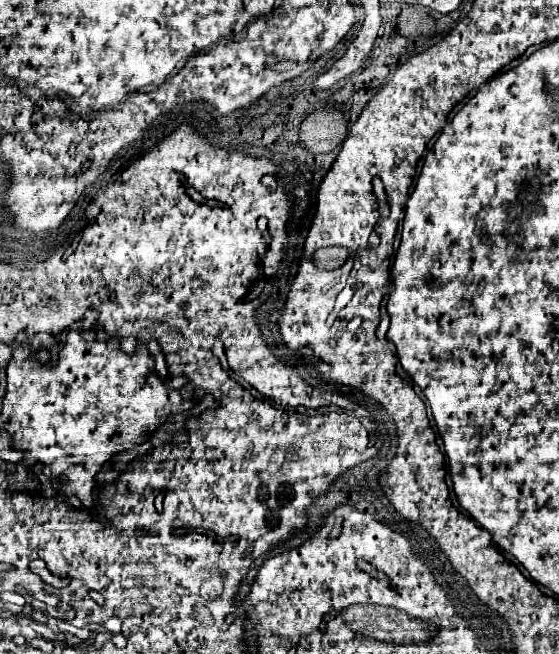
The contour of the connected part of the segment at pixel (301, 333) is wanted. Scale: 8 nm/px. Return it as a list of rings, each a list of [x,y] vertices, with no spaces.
[[[308,258],[308,266],[298,268],[298,274],[294,278],[294,284],[288,292],[286,304],[280,310],[280,318],[278,318],[278,328],[280,328],[282,340],[292,352],[300,350],[300,346],[312,348],[312,326],[320,326],[320,324],[324,326],[326,324],[326,318],[330,316],[330,312],[334,308],[338,292],[346,286],[353,262],[354,260],[351,258],[338,269],[325,270],[316,268],[312,264],[312,260]]]

